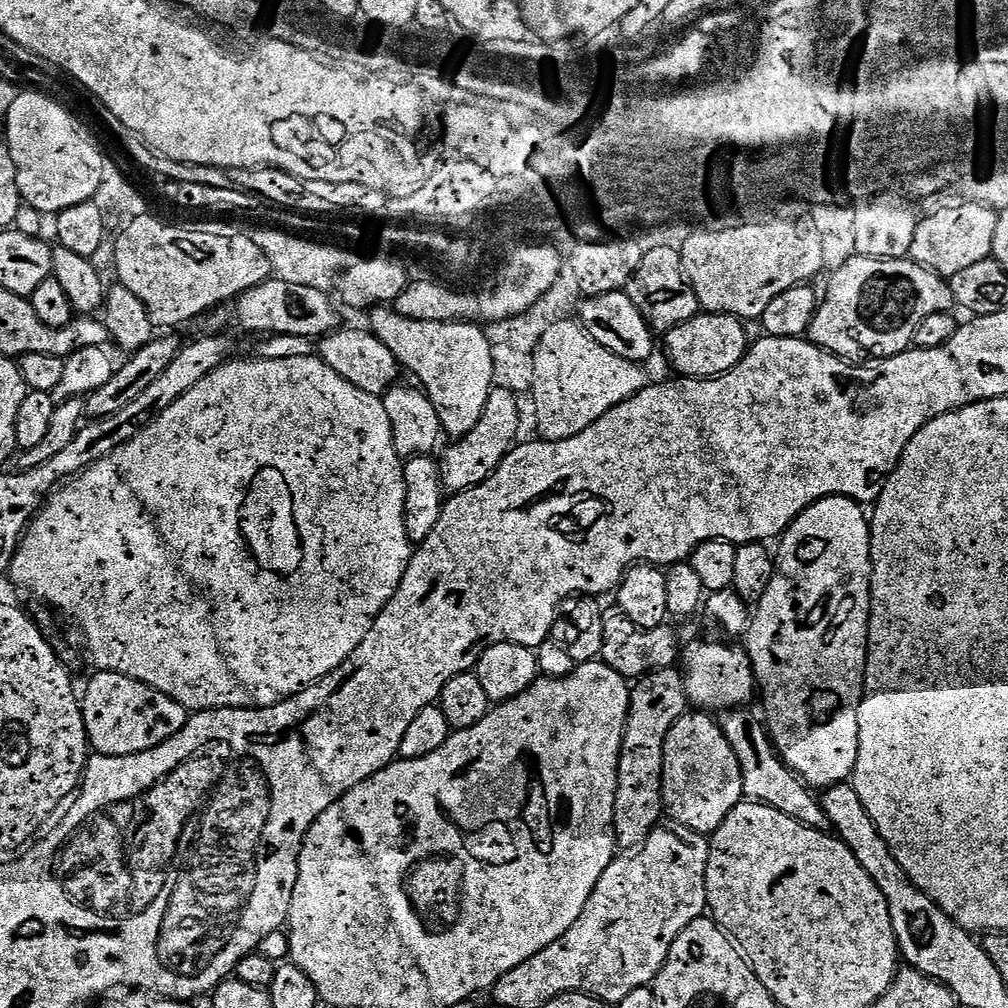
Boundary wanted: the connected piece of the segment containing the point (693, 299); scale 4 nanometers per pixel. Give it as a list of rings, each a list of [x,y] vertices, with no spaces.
[[[649,247],[645,251],[642,266],[638,266],[632,275],[626,291],[634,306],[638,306],[642,318],[646,318],[648,327],[656,334],[674,330],[674,326],[682,326],[682,322],[690,322],[690,318],[701,311],[694,286],[684,272],[680,251],[669,247]]]

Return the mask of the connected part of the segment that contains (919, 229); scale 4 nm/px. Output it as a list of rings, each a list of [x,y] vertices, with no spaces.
[[[966,203],[958,210],[938,210],[928,214],[916,225],[911,259],[945,278],[966,270],[966,266],[974,266],[974,262],[989,259],[994,246],[997,215],[996,209],[974,203]]]

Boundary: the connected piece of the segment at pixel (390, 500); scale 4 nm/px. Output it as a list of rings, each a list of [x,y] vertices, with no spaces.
[[[254,358],[254,360],[233,359],[227,364],[220,365],[218,370],[214,370],[194,390],[182,394],[174,406],[170,406],[161,416],[157,416],[155,421],[143,428],[140,433],[130,442],[126,442],[118,450],[114,450],[106,458],[99,460],[97,464],[92,464],[85,472],[79,476],[69,479],[59,490],[48,497],[46,503],[37,511],[36,517],[28,525],[28,531],[24,534],[24,539],[20,541],[20,546],[16,550],[16,556],[12,559],[10,577],[20,588],[25,588],[28,592],[33,592],[44,604],[49,604],[52,608],[57,608],[64,616],[69,616],[74,623],[80,627],[80,632],[84,635],[84,640],[88,643],[88,652],[92,655],[95,666],[101,672],[117,672],[126,674],[138,682],[146,682],[162,694],[174,698],[183,708],[191,710],[193,713],[209,712],[215,708],[269,708],[283,700],[289,700],[294,694],[298,694],[303,688],[309,688],[322,678],[326,678],[370,634],[372,624],[380,616],[380,611],[394,598],[402,578],[406,574],[409,562],[412,561],[414,546],[408,537],[408,527],[404,521],[404,503],[406,502],[406,486],[404,485],[404,466],[402,457],[394,450],[394,434],[390,430],[390,418],[386,414],[386,406],[381,397],[374,394],[366,394],[358,390],[346,378],[342,378],[330,366],[326,366],[319,358],[297,359],[297,360],[266,360]]]

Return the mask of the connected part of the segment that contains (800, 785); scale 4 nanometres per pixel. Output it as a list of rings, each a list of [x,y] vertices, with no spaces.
[[[732,710],[724,718],[722,727],[740,763],[745,797],[749,801],[770,806],[820,832],[828,832],[830,825],[819,799],[814,795],[813,789],[784,763],[770,739],[769,729],[763,723],[760,725],[748,710]]]

